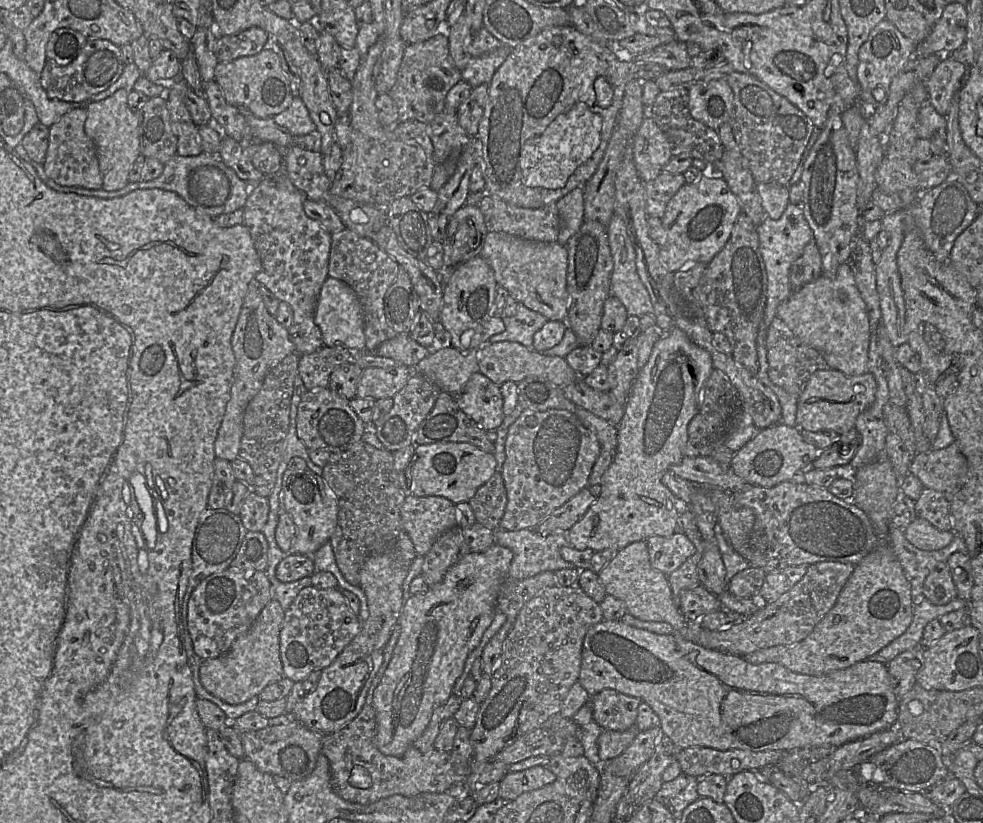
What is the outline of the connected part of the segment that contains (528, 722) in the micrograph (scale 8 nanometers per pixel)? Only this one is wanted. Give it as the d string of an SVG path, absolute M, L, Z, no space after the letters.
M553 586L535 595L520 610L515 624L506 638L498 667L492 674L488 696L480 703L471 729L473 762L497 760L495 756L524 734L538 728L556 714L571 687L579 681L583 640L588 630L604 620L600 604L579 586Z

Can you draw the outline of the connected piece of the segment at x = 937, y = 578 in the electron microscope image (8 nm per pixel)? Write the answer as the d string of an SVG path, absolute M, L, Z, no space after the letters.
M946 562L939 563L926 577L923 595L934 605L945 605L957 598L950 567Z

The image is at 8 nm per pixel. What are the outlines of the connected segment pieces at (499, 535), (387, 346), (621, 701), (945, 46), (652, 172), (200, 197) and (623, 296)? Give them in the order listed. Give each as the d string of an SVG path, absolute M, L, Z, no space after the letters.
M497 529L493 531L495 544L509 548L513 552L508 577L512 579L526 579L544 571L556 572L561 569L575 568L570 562L564 560L560 549L569 545L567 531L555 531L549 534L540 534L535 529L521 529L509 531Z
M398 334L394 338L381 343L374 351L369 351L371 354L381 357L388 357L394 359L398 364L402 364L407 367L417 367L418 363L427 357L431 352L432 348L426 348L418 344L414 339L411 338L410 334Z
M604 689L592 696L589 702L593 718L602 730L626 731L636 726L642 700L614 689Z
M947 3L928 37L916 45L914 56L942 55L959 48L967 40L967 19L965 5Z
M644 117L637 130L632 153L638 175L644 182L657 178L673 156L666 135L651 117Z
M21 144L14 148L16 154L29 163L37 172L40 179L51 189L61 193L75 193L82 196L98 197L102 199L112 199L124 196L138 189L164 189L173 191L183 198L190 206L198 212L211 217L220 214L231 213L245 206L251 185L241 180L236 173L227 167L219 154L209 154L202 152L197 156L174 155L164 163L164 170L161 175L151 181L139 181L128 183L124 188L116 191L106 191L103 189L92 190L76 186L62 186L50 179L44 171L43 164L33 161Z
M613 215L607 232L613 260L611 295L622 302L628 316L654 314L649 293L637 273L635 249L621 217Z

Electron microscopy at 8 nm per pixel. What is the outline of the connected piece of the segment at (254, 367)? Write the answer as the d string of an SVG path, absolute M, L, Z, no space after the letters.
M255 284L249 286L244 298L232 334L231 346L235 358L233 384L230 399L214 443L216 458L229 462L239 458L239 448L244 430L243 419L248 404L261 389L267 373L289 354L296 352L296 347L289 338L288 329L280 325L268 313Z

